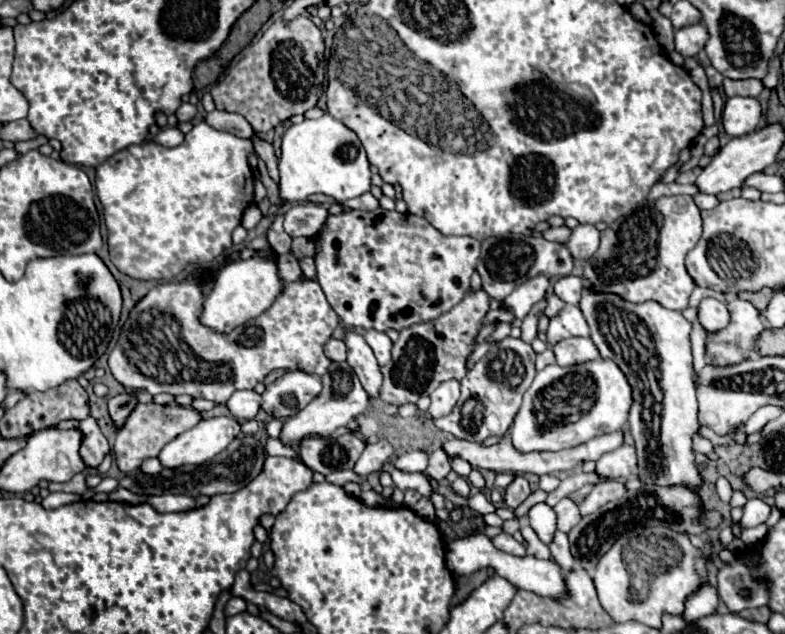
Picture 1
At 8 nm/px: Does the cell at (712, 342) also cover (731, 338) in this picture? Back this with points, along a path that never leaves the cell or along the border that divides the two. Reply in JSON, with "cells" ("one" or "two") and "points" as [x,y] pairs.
{"cells":"one","points":[[712,341]]}

